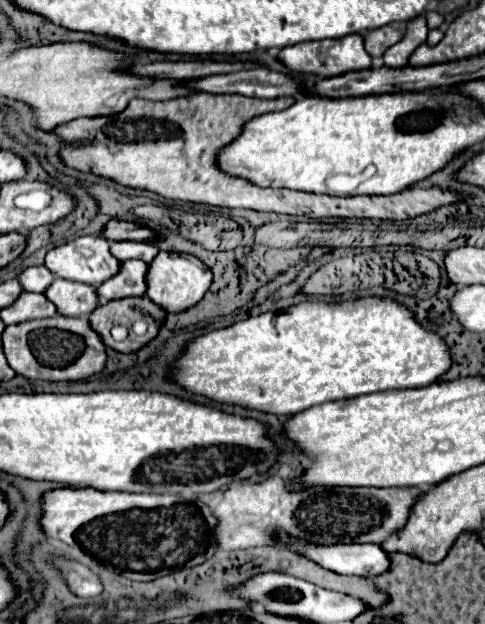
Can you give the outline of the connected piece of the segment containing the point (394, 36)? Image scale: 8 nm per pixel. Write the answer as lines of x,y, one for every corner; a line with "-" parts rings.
383,26
383,28
377,28
377,30
371,30
371,32
365,32
363,34
363,40
365,40
365,48
367,52
373,56
373,60
381,60
383,52
387,48
391,48
393,44
397,44
401,38
405,36
405,30
395,30
391,26

